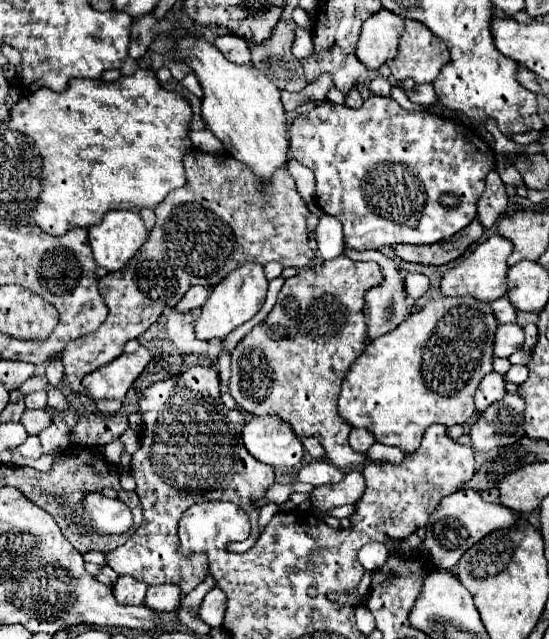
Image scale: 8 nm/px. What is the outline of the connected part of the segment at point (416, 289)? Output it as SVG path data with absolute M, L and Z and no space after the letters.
M408 273L404 279L404 285L406 285L406 295L412 301L416 301L428 291L428 277L420 273Z

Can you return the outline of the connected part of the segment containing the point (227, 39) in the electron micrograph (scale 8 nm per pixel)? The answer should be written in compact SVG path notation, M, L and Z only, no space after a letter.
M226 33L226 35L218 35L214 39L214 45L218 45L218 49L224 53L224 57L228 57L232 63L238 65L250 65L250 49L246 45L246 41L234 33Z

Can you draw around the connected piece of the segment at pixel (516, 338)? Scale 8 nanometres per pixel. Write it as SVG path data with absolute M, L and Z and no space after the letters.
M518 323L500 325L496 331L494 341L494 355L496 357L510 357L514 351L518 351L524 343L524 327Z

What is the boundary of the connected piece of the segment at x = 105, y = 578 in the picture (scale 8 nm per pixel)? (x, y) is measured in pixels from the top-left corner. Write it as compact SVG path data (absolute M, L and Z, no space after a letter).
M102 563L102 567L100 567L100 573L94 577L96 581L102 581L104 585L114 585L116 583L116 579L118 579L118 575L106 565L106 563Z

